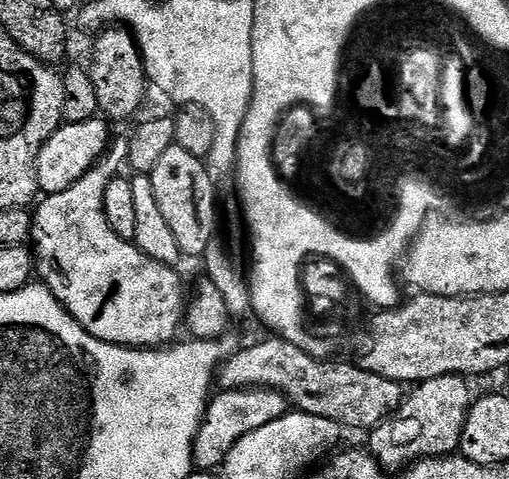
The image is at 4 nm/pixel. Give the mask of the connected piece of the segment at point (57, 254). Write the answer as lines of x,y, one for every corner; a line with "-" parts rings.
115,138
105,155
84,177
55,195
47,195
33,212
32,254
37,278
48,288
69,313
92,337
121,347
153,349
169,344
184,323
184,291
182,279
175,268
142,254
129,239
116,237
104,213
104,189
111,179
119,178
121,167
127,166
128,142

